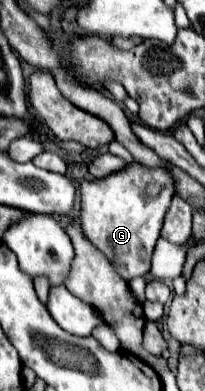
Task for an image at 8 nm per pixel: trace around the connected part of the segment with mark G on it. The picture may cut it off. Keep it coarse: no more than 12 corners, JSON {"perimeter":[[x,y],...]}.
{"perimeter":[[167,168],[81,184],[81,228],[129,282],[175,196]]}

